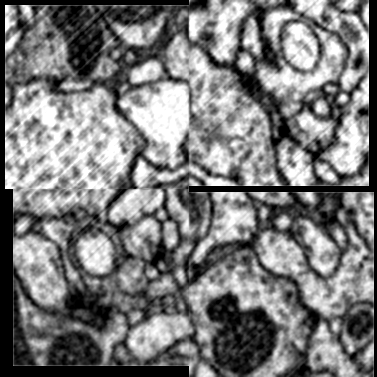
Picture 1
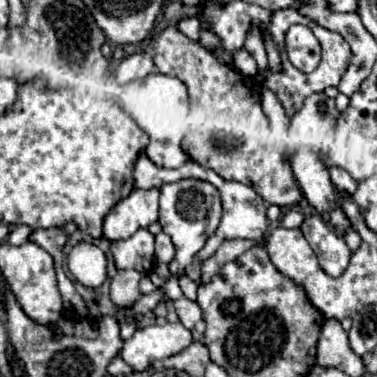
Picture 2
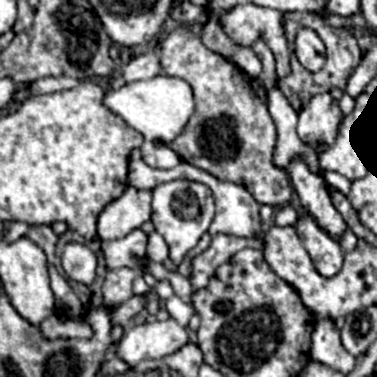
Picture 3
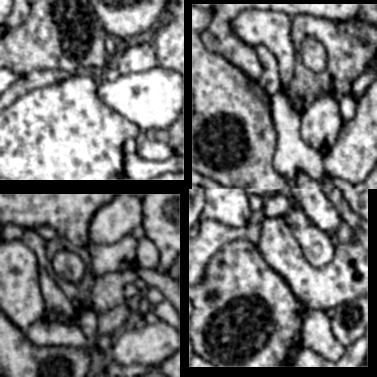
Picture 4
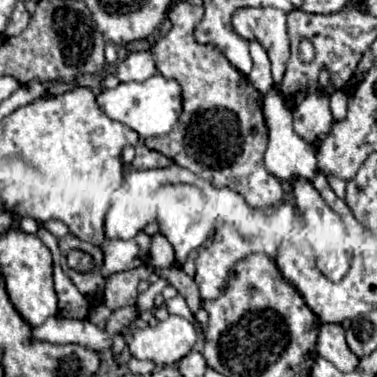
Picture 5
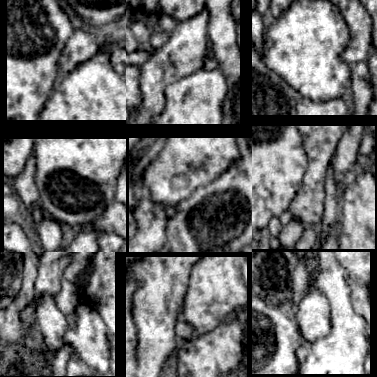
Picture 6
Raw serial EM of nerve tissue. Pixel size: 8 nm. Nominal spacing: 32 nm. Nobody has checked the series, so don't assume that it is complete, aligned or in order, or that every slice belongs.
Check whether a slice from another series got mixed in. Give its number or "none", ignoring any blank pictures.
6

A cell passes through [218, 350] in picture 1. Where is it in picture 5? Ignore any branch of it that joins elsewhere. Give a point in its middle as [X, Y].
[261, 336]

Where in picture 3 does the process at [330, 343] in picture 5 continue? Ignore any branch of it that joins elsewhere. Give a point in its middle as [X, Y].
[326, 341]

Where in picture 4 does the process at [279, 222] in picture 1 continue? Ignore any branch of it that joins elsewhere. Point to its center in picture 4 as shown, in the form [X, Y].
[278, 206]

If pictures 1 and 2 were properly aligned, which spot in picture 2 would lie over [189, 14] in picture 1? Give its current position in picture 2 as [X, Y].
[190, 16]

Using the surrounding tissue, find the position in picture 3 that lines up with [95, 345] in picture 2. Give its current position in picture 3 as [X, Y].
[88, 344]

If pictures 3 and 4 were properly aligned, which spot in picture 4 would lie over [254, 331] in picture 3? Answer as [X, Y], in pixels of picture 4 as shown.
[245, 320]

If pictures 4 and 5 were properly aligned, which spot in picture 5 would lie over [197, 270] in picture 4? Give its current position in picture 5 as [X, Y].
[211, 282]

